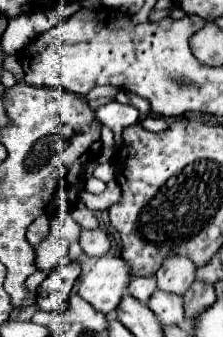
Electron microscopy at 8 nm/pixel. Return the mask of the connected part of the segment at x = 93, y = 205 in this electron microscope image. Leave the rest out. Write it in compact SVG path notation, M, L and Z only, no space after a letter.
M110 181L110 183L108 183L108 189L104 191L102 197L92 197L92 193L88 193L88 191L80 193L82 203L84 203L88 209L92 209L92 211L110 209L112 205L120 203L120 197L122 197L122 191L120 191L120 185L118 185L116 181Z

